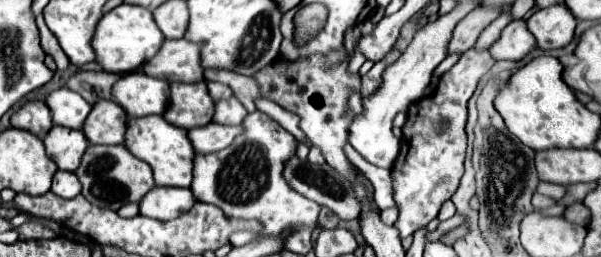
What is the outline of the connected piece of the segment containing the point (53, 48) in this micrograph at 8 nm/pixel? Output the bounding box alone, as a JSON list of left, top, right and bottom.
[37,17,69,71]

